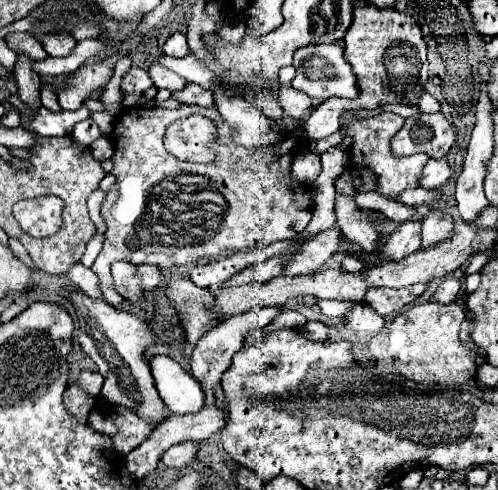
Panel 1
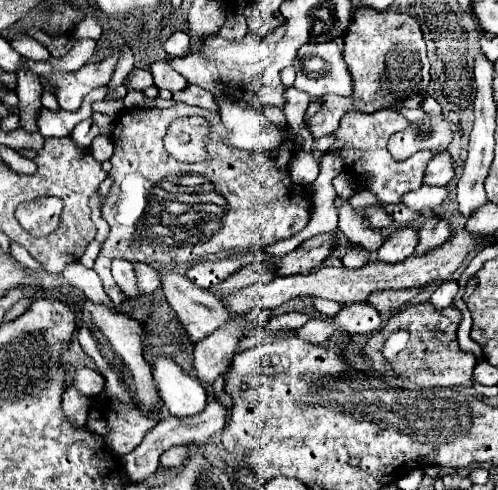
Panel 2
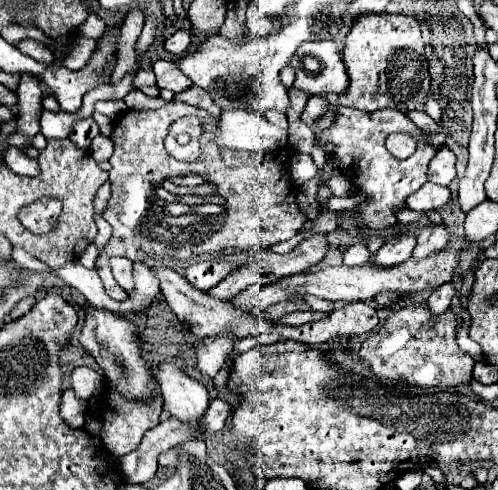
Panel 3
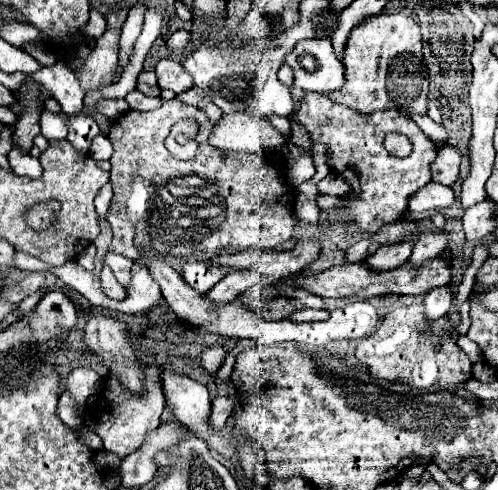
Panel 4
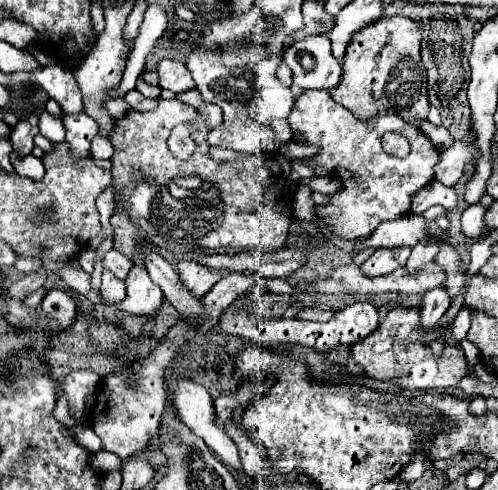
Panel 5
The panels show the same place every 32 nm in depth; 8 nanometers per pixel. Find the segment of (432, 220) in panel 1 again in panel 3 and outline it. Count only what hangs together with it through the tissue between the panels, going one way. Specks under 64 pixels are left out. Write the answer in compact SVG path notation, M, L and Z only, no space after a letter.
M430 226L430 228L424 228L420 234L418 234L418 244L412 252L412 258L414 260L422 260L422 258L428 258L440 250L444 250L448 244L448 232L444 226Z

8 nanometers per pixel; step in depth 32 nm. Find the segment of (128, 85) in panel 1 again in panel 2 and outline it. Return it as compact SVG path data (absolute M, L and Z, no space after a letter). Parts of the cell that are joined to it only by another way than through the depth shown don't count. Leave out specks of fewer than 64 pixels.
M134 68L130 74L128 74L128 88L130 90L144 90L148 86L152 86L154 80L152 80L152 72L148 70L142 70L142 68Z

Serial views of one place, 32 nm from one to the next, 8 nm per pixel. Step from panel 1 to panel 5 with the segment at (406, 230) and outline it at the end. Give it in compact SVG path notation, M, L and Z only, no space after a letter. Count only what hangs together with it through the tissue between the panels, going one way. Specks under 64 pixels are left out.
M378 248L360 268L370 278L384 276L384 274L390 274L390 272L402 268L406 264L408 256L410 256L410 248L396 248L396 250Z

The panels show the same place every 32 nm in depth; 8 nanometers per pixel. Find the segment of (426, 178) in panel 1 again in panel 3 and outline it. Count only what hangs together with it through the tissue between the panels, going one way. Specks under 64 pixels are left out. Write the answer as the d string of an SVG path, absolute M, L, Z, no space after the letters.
M448 146L440 148L428 168L428 180L440 186L448 186L456 178L456 162L458 158Z

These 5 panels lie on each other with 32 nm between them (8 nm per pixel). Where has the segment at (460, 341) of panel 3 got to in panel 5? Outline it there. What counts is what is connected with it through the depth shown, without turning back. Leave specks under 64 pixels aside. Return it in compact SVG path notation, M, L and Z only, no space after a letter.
M464 339L462 340L462 343L460 343L468 361L468 376L470 376L470 378L474 378L474 380L478 380L478 378L474 376L474 366L480 361L481 354L474 344L468 342L470 341Z

